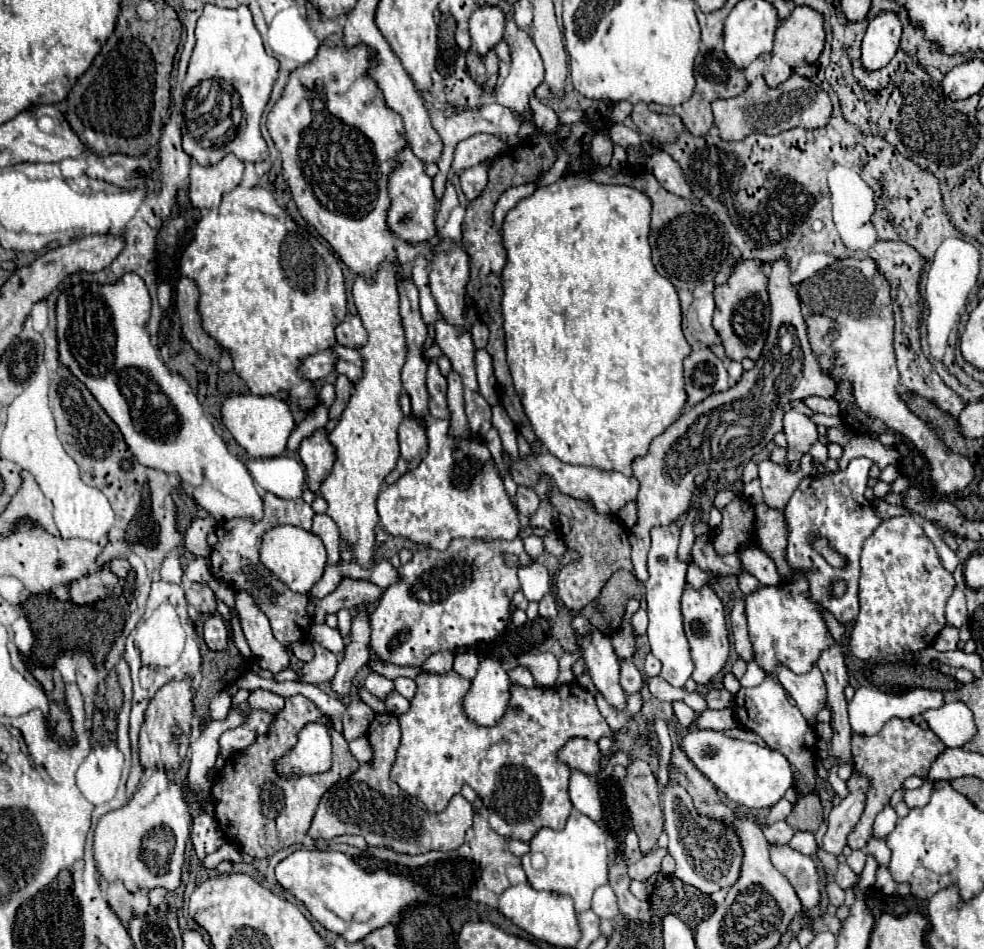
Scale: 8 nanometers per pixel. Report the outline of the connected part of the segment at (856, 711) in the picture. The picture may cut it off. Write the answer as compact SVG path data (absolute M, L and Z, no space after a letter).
M861 686L855 690L855 696L847 702L847 710L849 710L849 722L851 722L851 730L855 734L861 736L873 736L879 734L883 724L891 718L913 718L915 714L921 714L929 708L939 708L943 706L943 692L937 690L925 690L925 688L915 688L909 690L907 694L901 696L893 696L893 694L885 694L873 686Z

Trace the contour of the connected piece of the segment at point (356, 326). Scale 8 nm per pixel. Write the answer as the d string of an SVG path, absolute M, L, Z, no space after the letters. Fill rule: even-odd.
M347 316L345 322L337 326L337 342L347 348L359 350L367 342L367 332L359 320L359 316Z

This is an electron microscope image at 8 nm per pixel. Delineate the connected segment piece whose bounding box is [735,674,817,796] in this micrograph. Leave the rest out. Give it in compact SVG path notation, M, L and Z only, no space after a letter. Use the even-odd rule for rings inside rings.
M767 674L765 680L755 686L755 688L741 688L739 694L735 696L735 714L741 726L747 730L759 734L769 748L775 748L787 756L787 760L797 766L801 780L797 784L799 796L811 794L815 790L815 748L817 748L817 734L815 730L807 724L799 708L787 698L783 686L775 680L775 676Z

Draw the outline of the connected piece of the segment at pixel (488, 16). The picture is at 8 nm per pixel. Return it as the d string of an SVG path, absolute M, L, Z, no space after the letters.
M499 6L477 8L469 20L473 50L479 56L485 56L503 38L503 30L505 30L505 16Z

